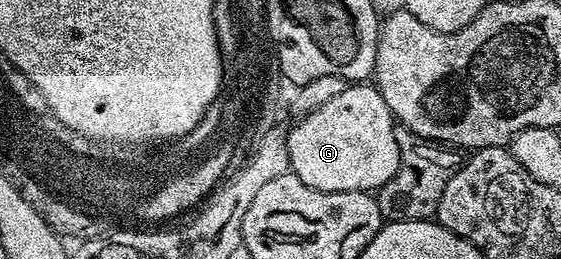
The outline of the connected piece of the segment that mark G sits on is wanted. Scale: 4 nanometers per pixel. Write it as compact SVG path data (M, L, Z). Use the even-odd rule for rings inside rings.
M350 83L336 99L324 103L316 111L305 114L294 126L289 126L286 138L288 139L288 155L290 167L295 175L305 185L320 191L339 193L340 191L356 191L365 193L382 188L392 175L396 175L400 163L400 151L396 143L394 130L396 122L390 113L390 108L378 94L377 88L370 83Z

